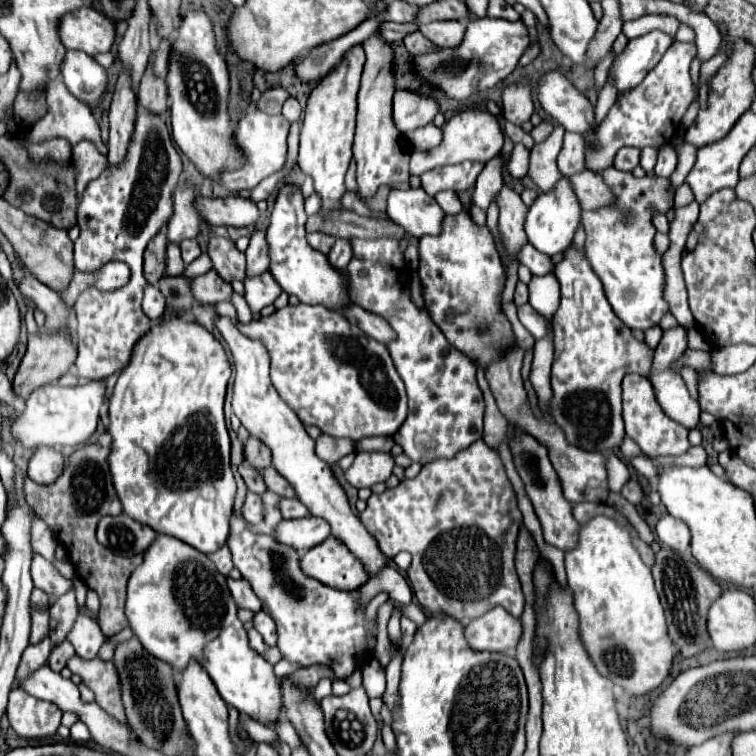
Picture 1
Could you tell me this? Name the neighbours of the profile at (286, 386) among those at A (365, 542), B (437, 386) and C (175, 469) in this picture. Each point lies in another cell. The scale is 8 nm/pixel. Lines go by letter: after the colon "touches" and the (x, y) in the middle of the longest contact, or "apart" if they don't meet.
A: touches (269, 374)
B: touches (404, 388)
C: apart

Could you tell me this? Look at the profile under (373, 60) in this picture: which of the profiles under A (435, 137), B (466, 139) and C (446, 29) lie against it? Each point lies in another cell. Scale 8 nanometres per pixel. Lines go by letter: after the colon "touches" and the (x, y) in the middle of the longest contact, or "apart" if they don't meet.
A: touches (407, 142)
B: touches (408, 163)
C: apart

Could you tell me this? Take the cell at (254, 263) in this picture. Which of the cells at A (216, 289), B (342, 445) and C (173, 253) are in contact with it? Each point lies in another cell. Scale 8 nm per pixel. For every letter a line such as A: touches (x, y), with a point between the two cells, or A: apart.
A: apart
B: apart
C: apart

